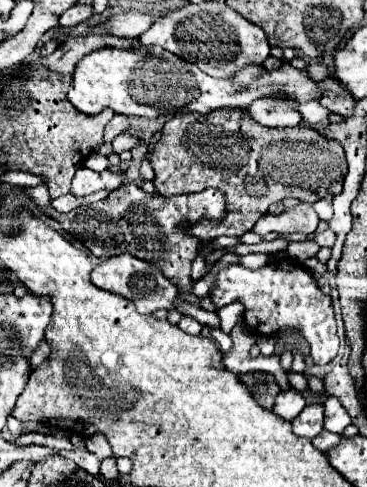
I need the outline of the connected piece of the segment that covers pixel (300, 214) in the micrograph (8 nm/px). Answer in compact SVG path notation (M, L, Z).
M298 203L290 209L284 209L280 215L264 215L254 227L252 231L258 235L266 235L270 231L278 231L282 233L306 233L312 235L318 227L320 219L314 211L312 205L308 203Z

